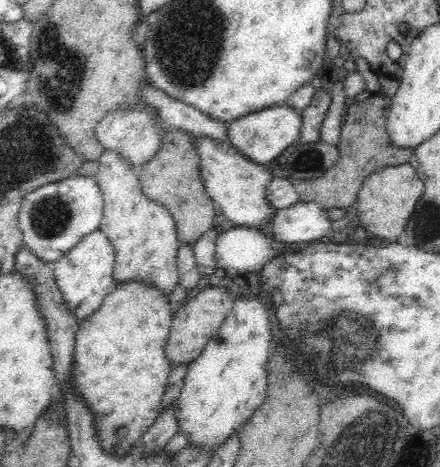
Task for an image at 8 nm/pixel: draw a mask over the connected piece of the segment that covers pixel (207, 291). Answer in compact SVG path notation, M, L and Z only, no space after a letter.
M206 286L196 296L183 300L182 306L174 314L165 346L165 353L169 358L169 363L176 366L180 362L191 363L194 358L198 358L200 352L208 344L208 340L217 334L217 330L230 314L234 303L234 296L224 286Z

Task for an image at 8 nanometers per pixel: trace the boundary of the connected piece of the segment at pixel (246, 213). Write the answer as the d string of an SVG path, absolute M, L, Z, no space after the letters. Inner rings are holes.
M196 137L196 145L204 186L216 207L222 210L230 224L234 222L238 226L254 227L267 232L277 210L267 199L268 186L274 178L272 169L248 159L230 141L220 143L213 138Z

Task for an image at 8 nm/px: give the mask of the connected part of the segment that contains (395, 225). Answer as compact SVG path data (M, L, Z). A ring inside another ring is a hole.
M409 163L380 166L372 170L363 181L356 203L358 204L362 226L386 242L396 242L396 238L404 232L408 218L416 206L417 200L424 191L424 182L420 174Z

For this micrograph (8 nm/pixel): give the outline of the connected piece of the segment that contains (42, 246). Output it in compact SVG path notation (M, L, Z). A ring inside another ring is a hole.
M74 175L26 194L17 219L26 249L46 263L54 264L86 234L99 228L103 210L104 196L95 176Z

